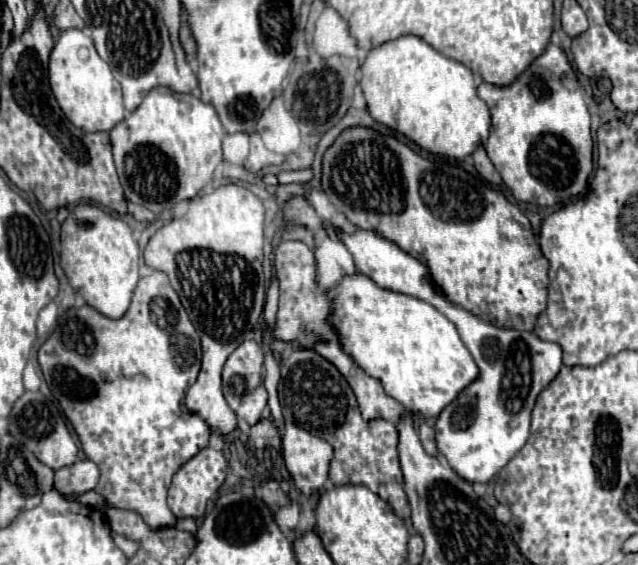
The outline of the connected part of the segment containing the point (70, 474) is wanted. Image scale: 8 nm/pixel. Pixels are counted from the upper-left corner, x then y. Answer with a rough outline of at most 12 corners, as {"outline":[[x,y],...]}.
{"outline":[[89,461],[55,471],[55,489],[83,495],[95,489],[99,467]]}

